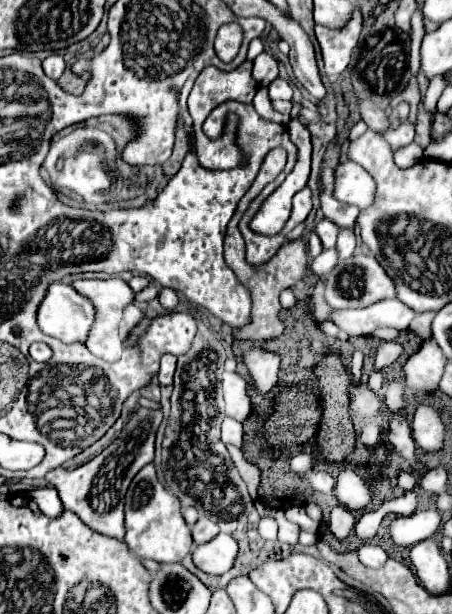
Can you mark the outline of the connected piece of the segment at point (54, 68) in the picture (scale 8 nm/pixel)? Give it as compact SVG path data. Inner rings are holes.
M52 54L48 58L42 60L42 68L44 68L44 74L52 80L58 80L64 72L64 58L60 54Z

